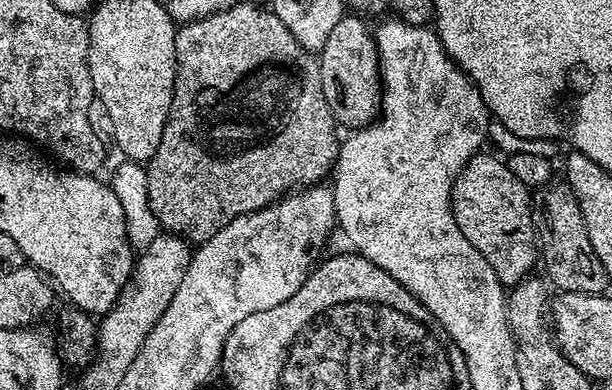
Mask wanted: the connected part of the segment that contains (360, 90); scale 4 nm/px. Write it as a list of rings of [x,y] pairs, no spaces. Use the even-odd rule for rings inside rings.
[[[342,16],[339,24],[335,24],[335,28],[331,31],[331,36],[327,36],[327,44],[323,44],[319,52],[323,96],[327,96],[327,104],[333,113],[334,122],[341,128],[349,126],[350,131],[368,126],[376,119],[383,93],[383,82],[378,77],[378,67],[369,66],[371,30],[360,21],[364,22],[357,16]]]

